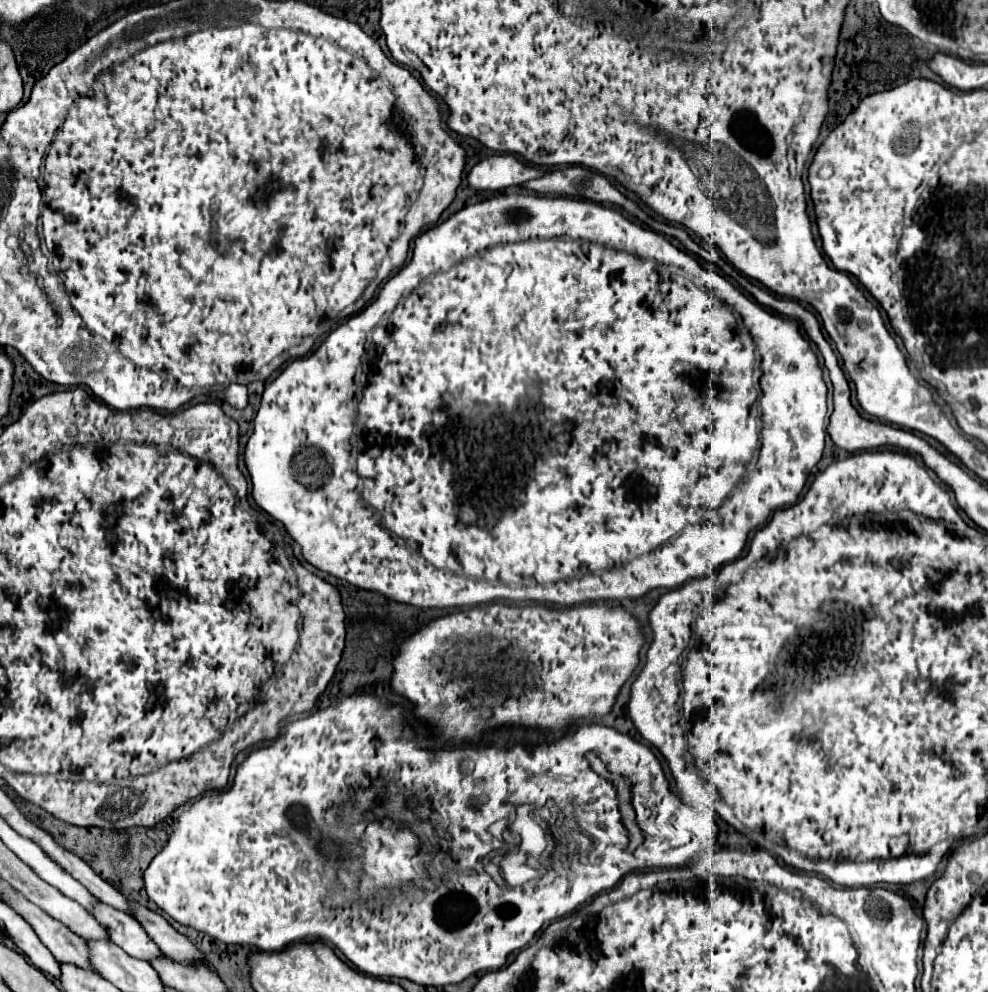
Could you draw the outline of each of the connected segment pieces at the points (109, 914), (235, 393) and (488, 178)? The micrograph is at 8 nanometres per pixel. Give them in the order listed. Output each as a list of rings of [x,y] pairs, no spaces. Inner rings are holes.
[[[96,904],[94,918],[108,930],[108,936],[114,944],[118,944],[126,954],[140,960],[162,958],[162,950],[158,950],[156,942],[146,934],[146,930],[128,914],[114,910],[106,904]]]
[[[230,384],[224,394],[226,394],[226,402],[230,406],[234,406],[234,408],[246,408],[246,404],[248,404],[246,386],[242,386],[242,384]]]
[[[496,154],[480,160],[468,172],[468,184],[476,190],[504,190],[508,186],[522,186],[544,174],[544,168],[528,166],[512,154]]]

